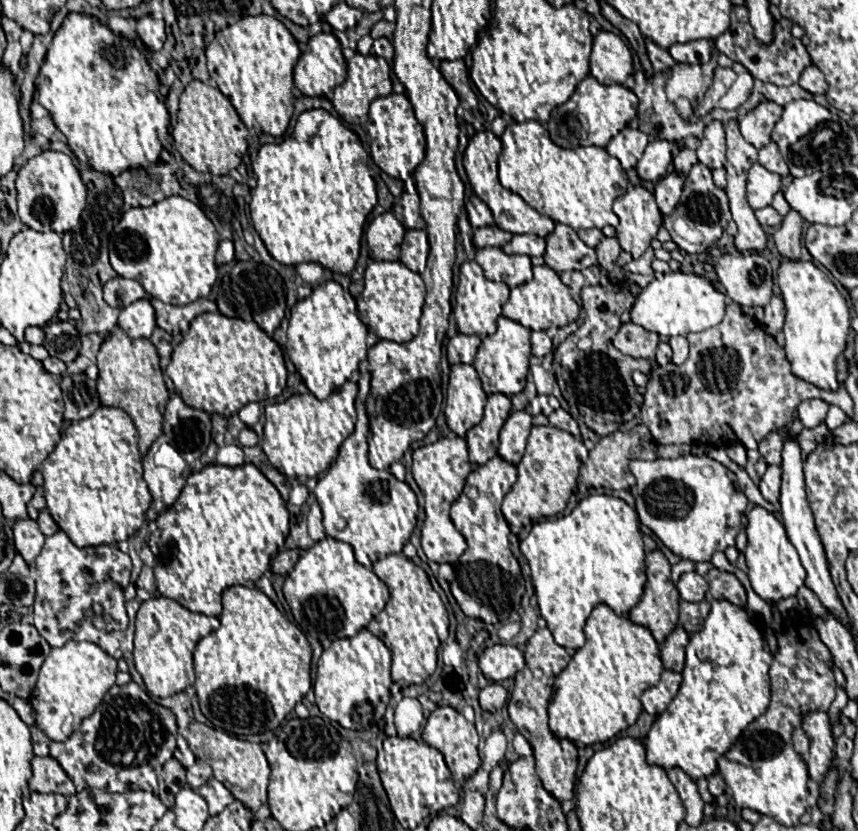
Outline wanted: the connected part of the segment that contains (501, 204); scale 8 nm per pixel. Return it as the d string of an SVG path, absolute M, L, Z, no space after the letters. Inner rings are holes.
M480 131L470 139L470 143L464 151L464 169L466 169L466 175L470 179L472 189L492 209L494 223L498 227L502 227L504 231L510 231L514 235L516 233L534 233L538 237L550 235L554 231L556 223L550 217L534 211L520 195L514 195L500 185L500 181L498 181L498 157L500 157L500 153L502 153L502 143L492 131Z

